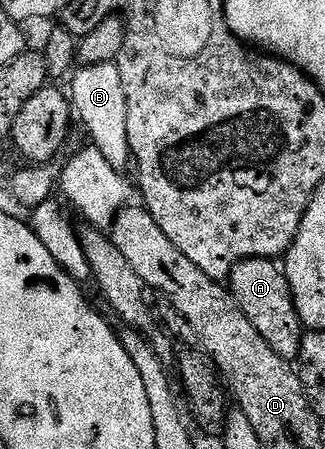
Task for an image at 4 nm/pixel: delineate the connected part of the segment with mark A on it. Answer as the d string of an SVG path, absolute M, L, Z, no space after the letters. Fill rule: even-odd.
M246 259L231 271L229 290L241 313L249 317L253 329L257 329L257 333L265 339L265 345L269 345L269 349L273 349L273 353L277 353L282 359L298 360L299 346L305 328L295 311L291 286L287 284L286 270L278 262L270 259Z

